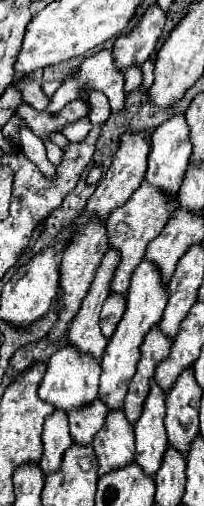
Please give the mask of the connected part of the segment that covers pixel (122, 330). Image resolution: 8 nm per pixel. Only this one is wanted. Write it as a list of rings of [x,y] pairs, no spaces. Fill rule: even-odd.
[[[143,258],[131,274],[131,286],[127,290],[127,310],[125,310],[121,322],[117,324],[115,334],[109,338],[103,360],[101,360],[103,372],[101,372],[101,382],[99,382],[99,398],[109,406],[109,410],[123,406],[123,398],[127,394],[129,382],[135,374],[135,368],[137,368],[137,362],[141,356],[139,348],[143,344],[143,338],[149,332],[149,328],[163,318],[167,300],[169,300],[169,292],[167,292],[167,286],[163,284],[161,272],[157,270],[157,266],[153,262]]]

